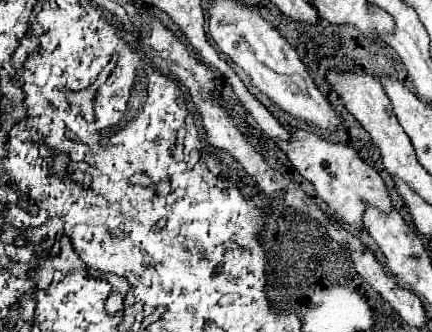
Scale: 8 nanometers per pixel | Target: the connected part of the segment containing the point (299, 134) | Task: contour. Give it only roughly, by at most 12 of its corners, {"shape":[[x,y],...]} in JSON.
{"shape":[[287,125],[275,139],[345,223],[367,203],[393,209],[381,175],[353,147]]}

